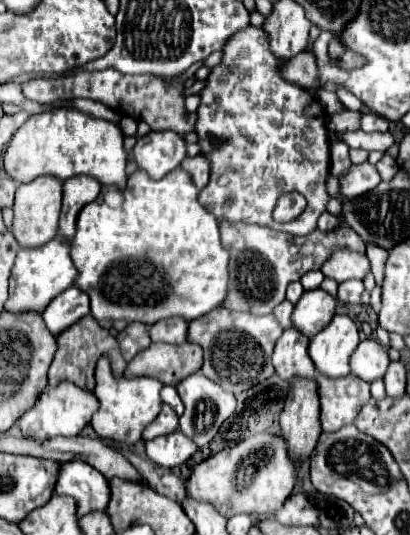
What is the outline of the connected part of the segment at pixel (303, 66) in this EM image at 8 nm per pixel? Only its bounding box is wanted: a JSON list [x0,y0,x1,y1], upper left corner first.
[283,52,317,90]

